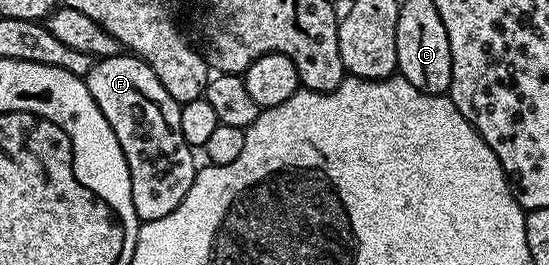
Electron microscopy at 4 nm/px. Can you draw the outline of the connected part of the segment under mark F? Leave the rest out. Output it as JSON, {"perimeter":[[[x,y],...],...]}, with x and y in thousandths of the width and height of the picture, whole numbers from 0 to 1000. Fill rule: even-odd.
{"perimeter":[[[233,196],[215,200],[206,219],[184,215],[158,279],[157,306],[164,362],[179,392],[186,438],[193,438],[200,483],[208,483],[208,513],[215,513],[215,543],[230,589],[244,800],[257,838],[295,830],[295,815],[310,815],[310,800],[332,770],[339,725],[346,725],[361,638],[361,608],[350,585],[355,581],[352,555],[342,551],[332,513],[330,389],[313,374],[284,275],[260,226]]]}

